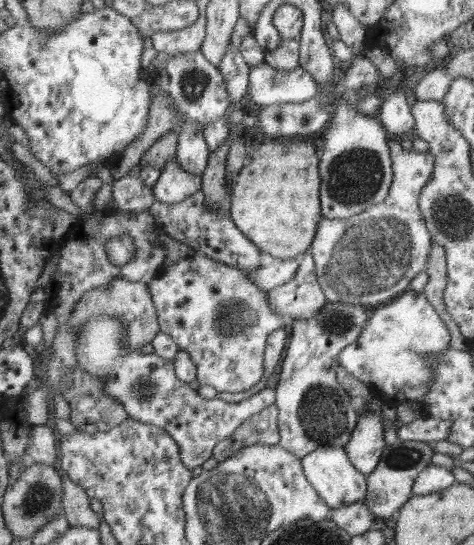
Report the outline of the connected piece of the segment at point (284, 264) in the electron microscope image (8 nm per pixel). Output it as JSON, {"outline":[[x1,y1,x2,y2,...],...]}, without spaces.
{"outline":[[301,258,276,259,268,266,245,273,261,290,269,292,292,281,297,276,300,264]]}

